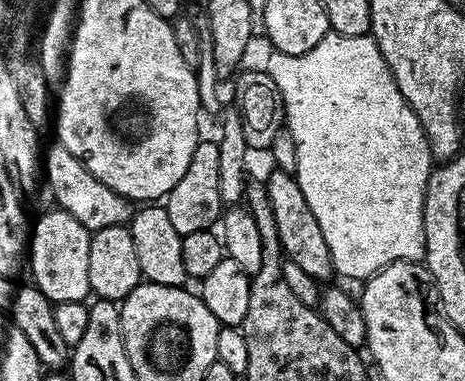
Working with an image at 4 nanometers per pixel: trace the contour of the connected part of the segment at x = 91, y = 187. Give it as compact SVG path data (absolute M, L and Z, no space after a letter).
M56 141L50 142L43 151L43 166L45 169L45 179L51 190L51 199L60 210L71 213L79 225L83 225L90 233L99 229L107 229L118 225L128 224L131 218L131 203L119 193L115 193L103 181L99 181L71 153Z

